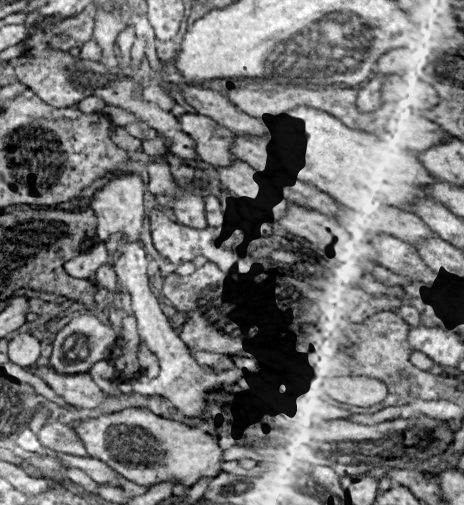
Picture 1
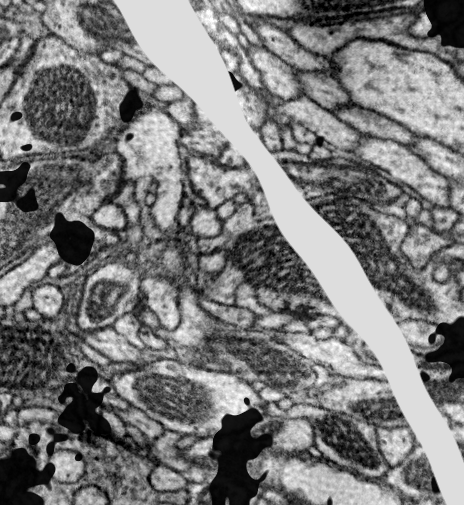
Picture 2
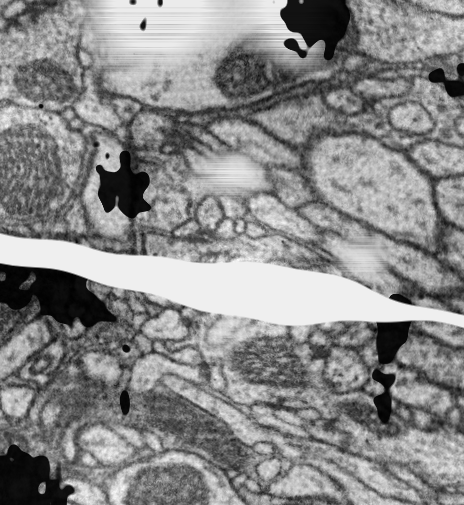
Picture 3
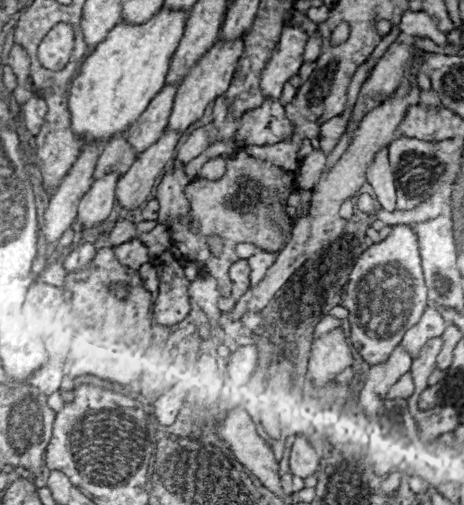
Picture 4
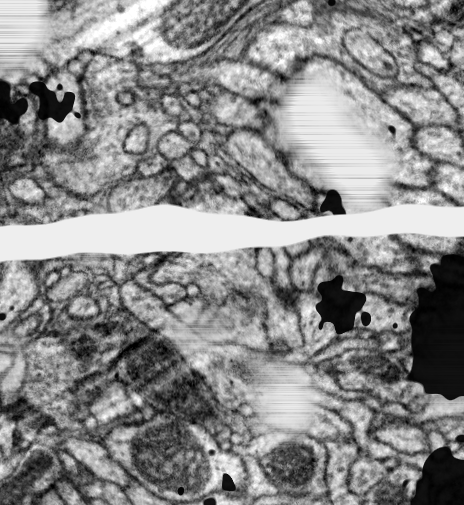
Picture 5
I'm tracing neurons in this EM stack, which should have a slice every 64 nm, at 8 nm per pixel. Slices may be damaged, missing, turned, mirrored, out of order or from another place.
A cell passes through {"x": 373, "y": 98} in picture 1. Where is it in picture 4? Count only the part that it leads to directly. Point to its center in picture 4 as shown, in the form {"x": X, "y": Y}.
{"x": 36, "y": 110}

